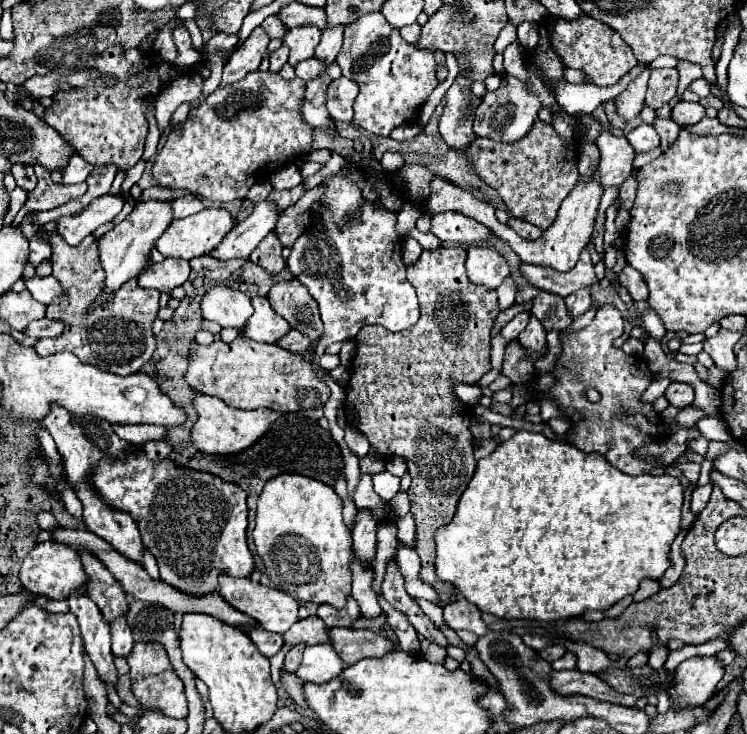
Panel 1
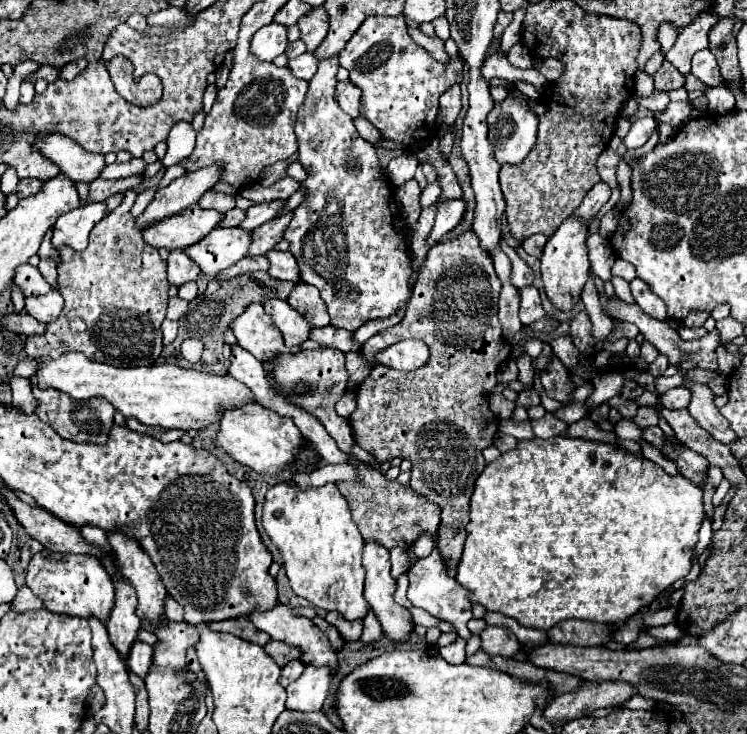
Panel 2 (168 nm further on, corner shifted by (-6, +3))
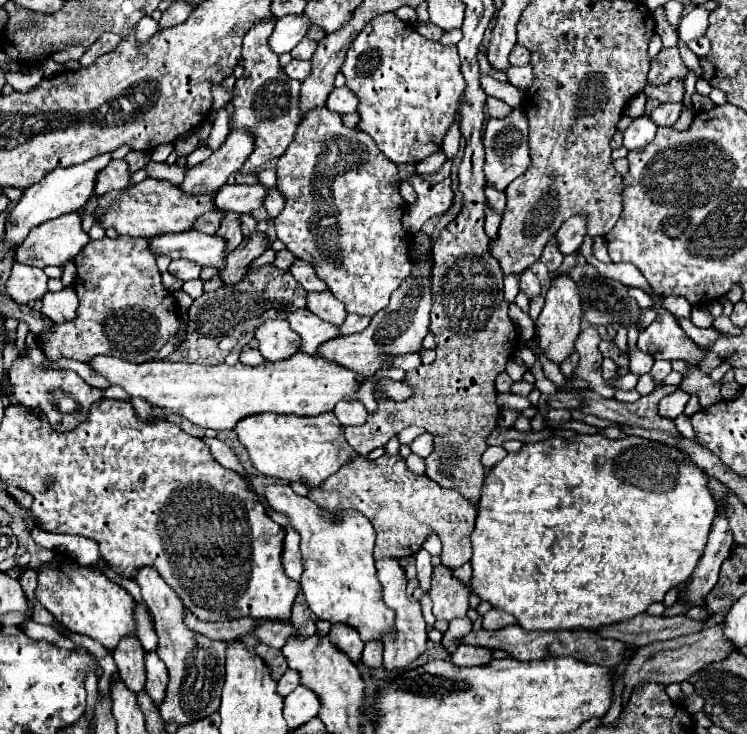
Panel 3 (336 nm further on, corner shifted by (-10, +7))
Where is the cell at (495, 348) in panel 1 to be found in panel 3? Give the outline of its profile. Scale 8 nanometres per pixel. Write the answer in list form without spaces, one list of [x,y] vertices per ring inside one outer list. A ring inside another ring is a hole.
[[[485,210],[485,234],[491,238],[491,240],[495,240],[495,234],[499,232],[499,222],[501,222],[501,216],[497,214],[497,212],[493,212],[493,210]]]

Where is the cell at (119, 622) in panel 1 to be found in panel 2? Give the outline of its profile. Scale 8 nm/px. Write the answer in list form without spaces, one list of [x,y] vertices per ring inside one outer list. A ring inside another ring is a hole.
[[[137,640],[127,658],[131,672],[135,672],[139,678],[145,678],[149,666],[151,666],[151,660],[153,660],[153,648],[149,644],[143,644]]]

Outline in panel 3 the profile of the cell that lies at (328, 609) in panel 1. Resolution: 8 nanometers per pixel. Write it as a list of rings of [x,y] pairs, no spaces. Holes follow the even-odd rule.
[[[333,624],[331,632],[329,632],[329,640],[343,650],[353,662],[361,660],[361,652],[363,652],[363,640],[359,638],[359,634],[355,634],[355,630],[351,630],[351,626],[343,626],[343,624]]]

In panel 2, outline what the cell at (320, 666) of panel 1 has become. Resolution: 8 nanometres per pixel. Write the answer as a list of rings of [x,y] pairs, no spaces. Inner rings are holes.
[[[307,666],[305,672],[287,686],[287,710],[295,712],[315,712],[323,708],[329,694],[331,670]]]

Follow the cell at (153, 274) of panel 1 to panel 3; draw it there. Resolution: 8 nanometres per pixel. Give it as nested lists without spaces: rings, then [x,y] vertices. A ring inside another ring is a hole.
[[[173,260],[173,262],[169,264],[169,272],[171,272],[173,276],[177,276],[179,280],[187,282],[187,280],[195,280],[195,278],[199,278],[199,274],[201,274],[201,266],[195,264],[195,262]]]

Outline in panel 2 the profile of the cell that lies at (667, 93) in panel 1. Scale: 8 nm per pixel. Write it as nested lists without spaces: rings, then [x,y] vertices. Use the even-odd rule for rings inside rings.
[[[665,60],[661,68],[653,74],[653,80],[655,80],[655,90],[661,90],[661,92],[669,92],[685,84],[685,76],[669,60]]]

